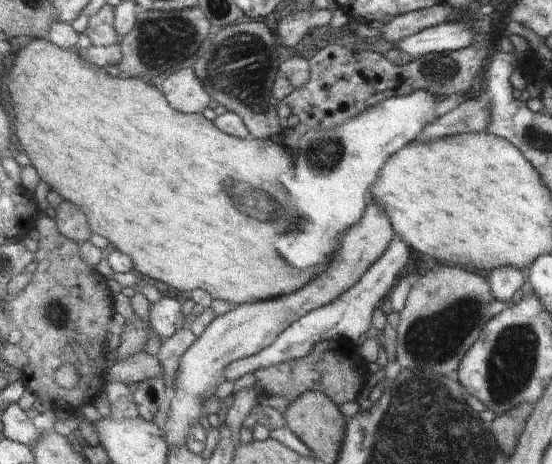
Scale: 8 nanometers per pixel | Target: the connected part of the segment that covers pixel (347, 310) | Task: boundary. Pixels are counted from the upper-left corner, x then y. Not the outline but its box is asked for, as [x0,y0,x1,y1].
[224,236,411,383]

